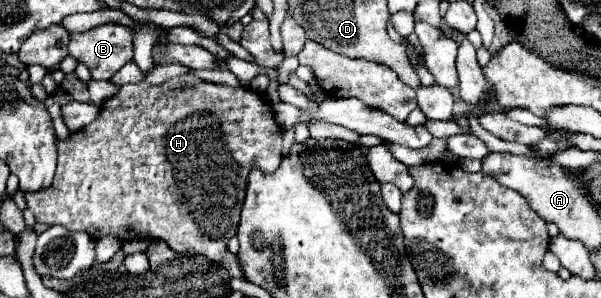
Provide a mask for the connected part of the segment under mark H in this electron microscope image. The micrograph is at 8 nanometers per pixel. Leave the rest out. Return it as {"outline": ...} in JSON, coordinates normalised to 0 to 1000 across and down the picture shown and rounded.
{"outline":[[[306,248],[306,255],[290,262],[290,268],[283,268],[276,282],[266,282],[266,289],[243,289],[240,275],[203,289],[193,322],[186,322],[183,336],[176,336],[166,356],[166,376],[163,376],[163,389],[153,416],[146,416],[143,430],[136,430],[130,443],[120,443],[113,456],[113,470],[97,470],[93,497],[97,497],[97,564],[93,564],[93,591],[90,591],[83,631],[67,638],[67,644],[43,644],[40,651],[47,698],[60,725],[60,745],[70,745],[70,752],[80,752],[80,758],[100,752],[113,772],[140,772],[153,799],[190,785],[203,812],[243,792],[243,799],[253,799],[253,805],[276,812],[283,826],[283,839],[290,839],[290,846],[336,852],[346,872],[366,879],[373,846],[376,846],[379,805],[386,792],[393,792],[393,772],[396,772],[399,705],[403,705],[403,685],[406,685],[416,570],[429,564],[429,570],[446,584],[446,577],[459,577],[459,564],[466,557],[466,537],[469,537],[469,510],[466,510],[466,497],[469,497],[469,430],[459,416],[459,403],[449,376],[449,349],[443,336],[436,336],[436,322],[429,309],[409,309],[403,295],[353,282],[353,275],[333,268],[323,248]]]}

